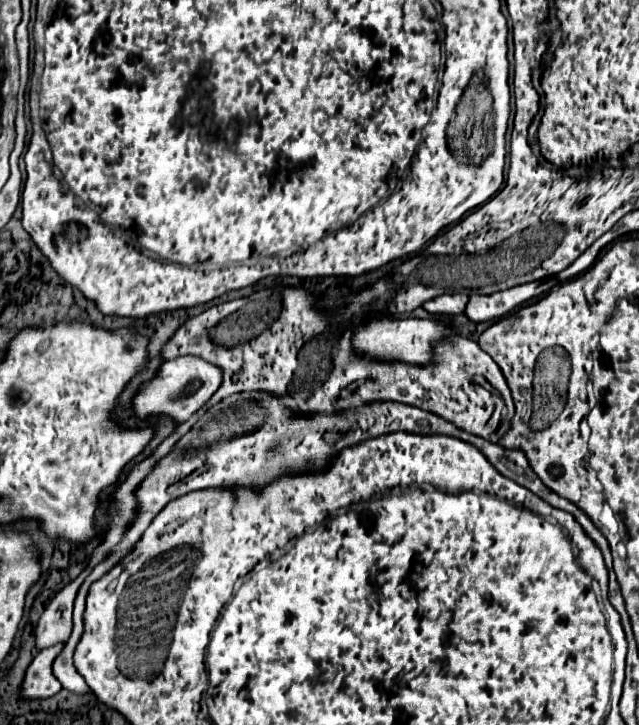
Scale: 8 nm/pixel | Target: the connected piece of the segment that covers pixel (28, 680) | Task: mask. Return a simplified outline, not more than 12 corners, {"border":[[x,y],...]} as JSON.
{"border":[[62,644],[36,654],[20,684],[24,700],[50,698],[62,690],[52,662]]}

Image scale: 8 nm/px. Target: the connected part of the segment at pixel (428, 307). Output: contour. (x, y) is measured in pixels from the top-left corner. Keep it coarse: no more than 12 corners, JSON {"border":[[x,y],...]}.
{"border":[[466,292],[442,294],[424,304],[430,314],[462,314]]}

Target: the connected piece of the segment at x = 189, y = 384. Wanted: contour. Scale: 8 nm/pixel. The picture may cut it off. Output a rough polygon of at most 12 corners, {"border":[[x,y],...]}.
{"border":[[200,358],[164,362],[132,398],[140,420],[180,424],[222,372]]}

